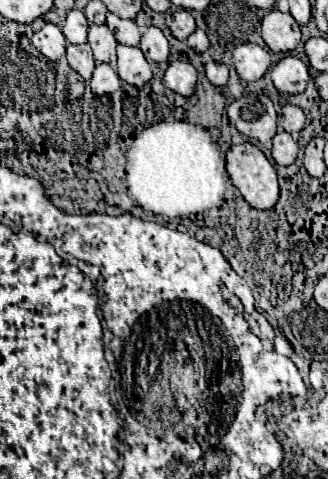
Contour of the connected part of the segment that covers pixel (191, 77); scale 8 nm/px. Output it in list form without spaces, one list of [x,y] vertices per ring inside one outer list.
[[[171,62],[163,78],[165,86],[181,96],[191,96],[197,82],[197,72],[189,62]]]

